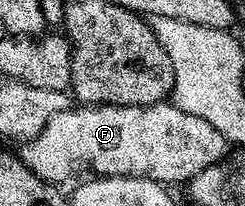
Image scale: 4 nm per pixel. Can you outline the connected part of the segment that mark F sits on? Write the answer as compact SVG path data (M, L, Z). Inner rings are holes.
M164 100L155 102L152 106L109 106L106 104L75 104L66 110L57 112L57 116L53 116L43 128L41 132L33 139L24 141L20 150L17 150L17 156L26 164L37 176L44 178L46 182L63 184L70 174L75 174L78 170L95 170L96 175L109 177L143 177L151 181L157 181L162 184L170 184L169 182L186 183L197 172L201 172L205 168L209 168L209 164L217 164L228 157L229 143L225 136L221 136L221 132L217 132L217 128L213 128L213 124L209 124L209 120L201 120L201 116L189 116L189 112L181 112L181 108L177 108L170 101Z

